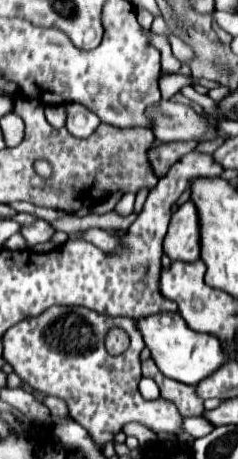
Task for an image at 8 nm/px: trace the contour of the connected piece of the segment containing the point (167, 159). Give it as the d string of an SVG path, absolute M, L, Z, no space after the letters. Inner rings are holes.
M161 143L159 147L151 147L149 149L149 157L151 157L151 167L155 169L155 173L159 173L159 179L169 171L169 167L179 161L187 151L191 149L165 149L165 143Z

